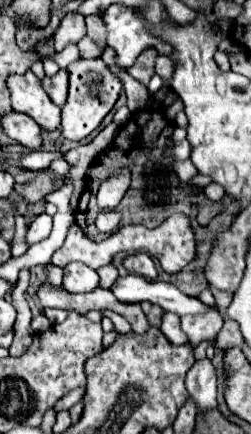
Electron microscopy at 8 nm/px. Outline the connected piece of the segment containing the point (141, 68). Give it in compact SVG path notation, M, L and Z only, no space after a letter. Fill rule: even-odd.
M144 50L144 52L136 58L134 66L130 66L128 74L134 76L136 80L140 80L142 84L148 84L150 78L154 76L154 60L156 60L156 56L158 56L156 50Z

